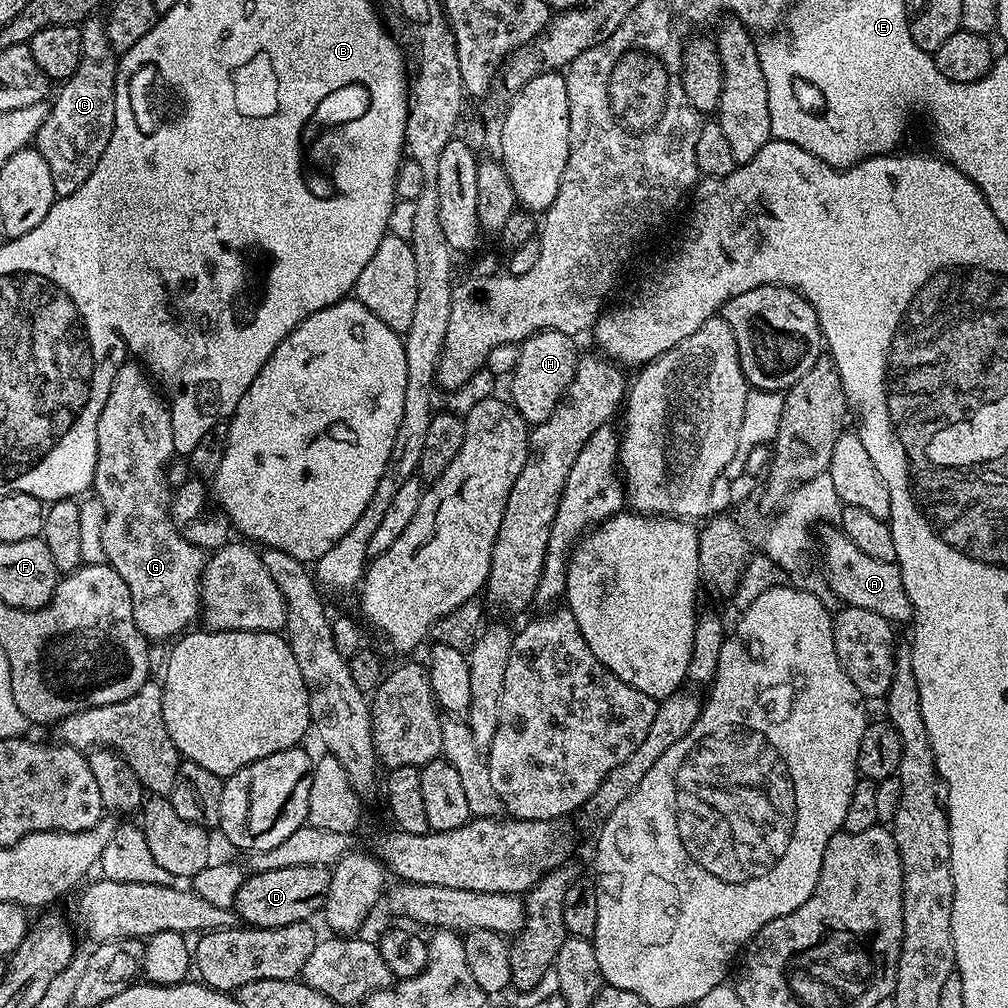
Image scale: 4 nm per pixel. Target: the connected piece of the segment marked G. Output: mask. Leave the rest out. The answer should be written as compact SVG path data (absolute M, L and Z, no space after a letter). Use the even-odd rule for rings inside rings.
M121 364L114 374L106 406L102 406L102 414L98 418L98 450L92 488L94 496L100 500L105 510L105 522L101 532L105 561L111 568L118 570L122 582L126 582L126 590L130 590L134 622L138 630L142 630L142 634L148 637L149 641L171 641L185 630L191 629L195 625L192 623L201 615L200 579L204 573L206 552L180 536L175 522L172 521L169 512L170 488L168 490L168 484L164 481L164 467L176 452L172 414L168 411L167 403L162 399L157 385L153 381L152 385L144 377L145 369L137 364Z

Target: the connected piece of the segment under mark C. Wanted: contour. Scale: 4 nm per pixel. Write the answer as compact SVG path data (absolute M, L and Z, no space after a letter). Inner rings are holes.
M96 19L83 21L80 28L82 58L78 62L78 70L59 85L60 93L56 101L55 96L51 101L48 117L36 132L34 141L34 147L40 151L42 158L46 158L57 197L74 194L74 190L90 178L114 130L114 82L118 53L110 46L104 20Z

